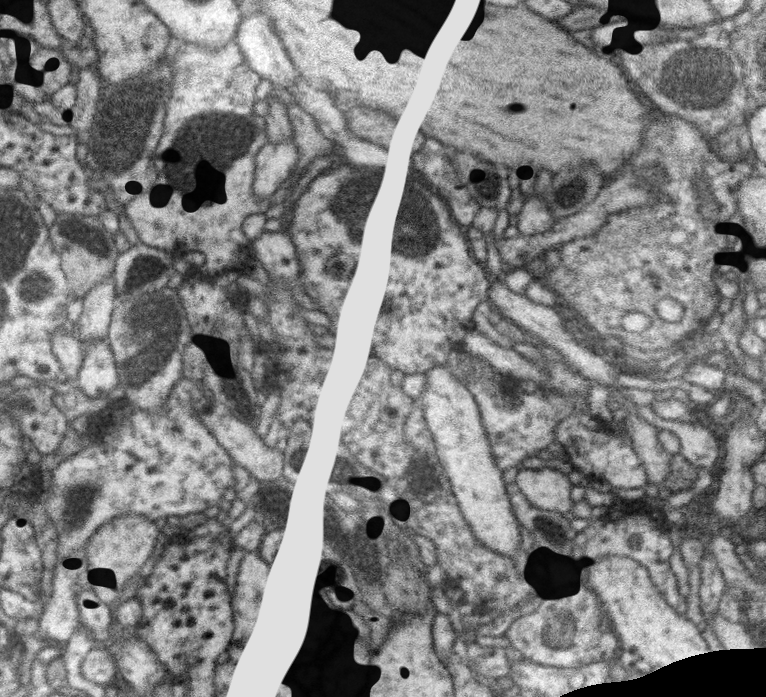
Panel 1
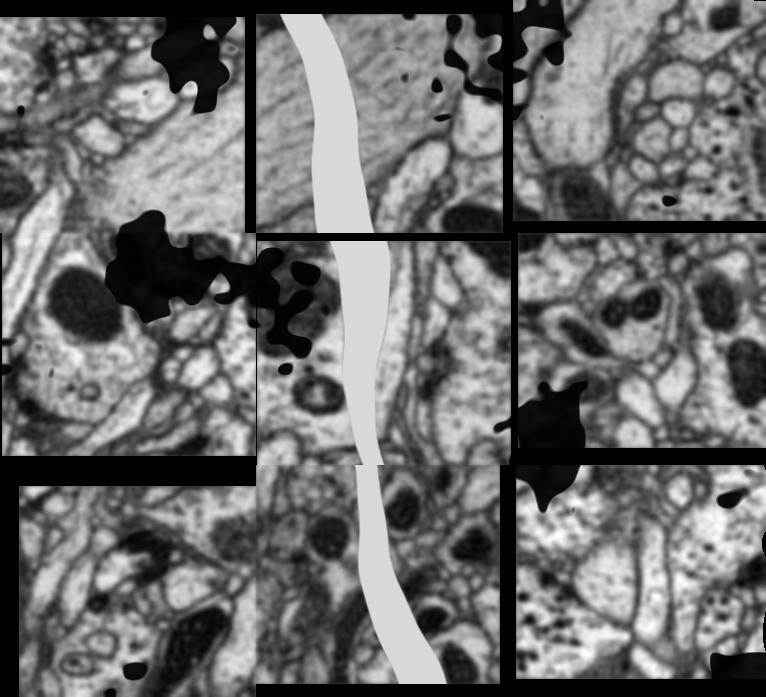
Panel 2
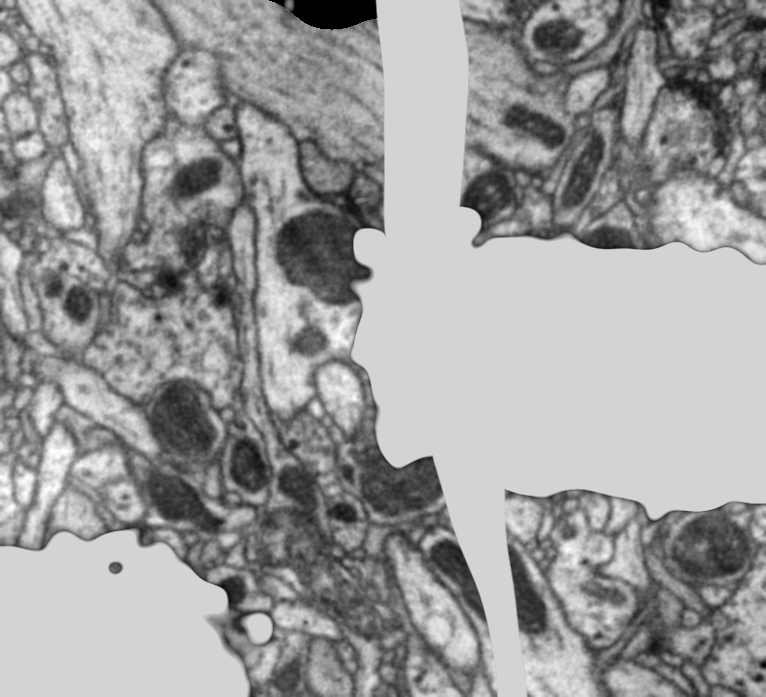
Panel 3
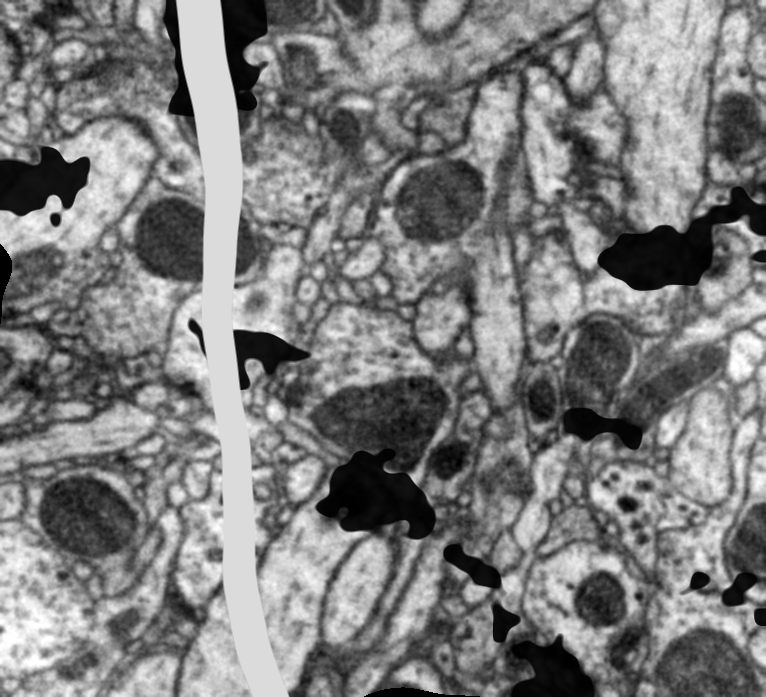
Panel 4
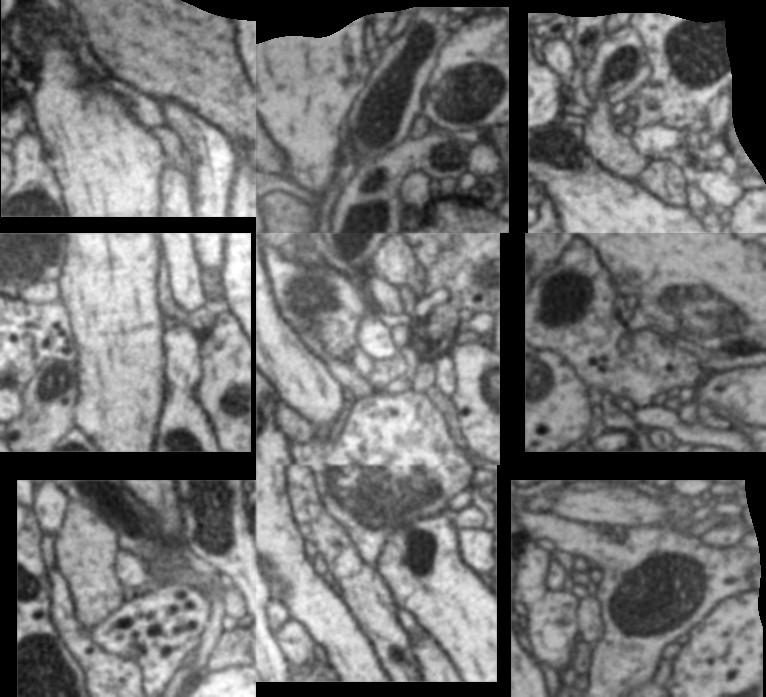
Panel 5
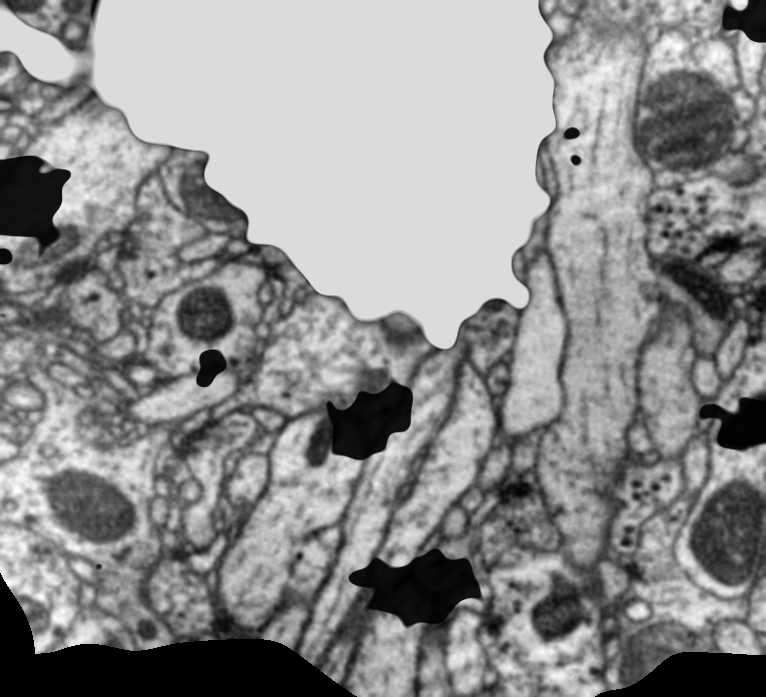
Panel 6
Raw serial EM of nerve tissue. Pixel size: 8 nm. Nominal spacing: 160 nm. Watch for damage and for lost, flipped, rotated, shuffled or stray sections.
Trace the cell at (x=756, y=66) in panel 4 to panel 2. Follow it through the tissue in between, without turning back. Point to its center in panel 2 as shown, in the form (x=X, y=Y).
(x=653, y=140)

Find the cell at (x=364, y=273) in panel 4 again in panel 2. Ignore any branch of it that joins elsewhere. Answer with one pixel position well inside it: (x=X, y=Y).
(x=204, y=364)

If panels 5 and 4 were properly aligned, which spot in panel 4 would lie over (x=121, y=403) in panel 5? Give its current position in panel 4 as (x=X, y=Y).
(x=651, y=303)

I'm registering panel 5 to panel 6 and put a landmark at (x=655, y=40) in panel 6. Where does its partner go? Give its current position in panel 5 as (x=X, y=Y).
(x=50, y=160)

